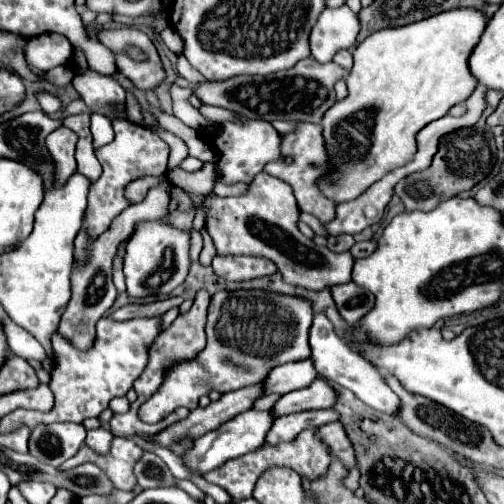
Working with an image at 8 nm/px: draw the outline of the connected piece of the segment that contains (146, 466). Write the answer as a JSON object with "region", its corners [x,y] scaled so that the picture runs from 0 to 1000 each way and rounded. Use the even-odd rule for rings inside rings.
{"region":[[[290,897],[282,913],[266,925],[266,940],[274,948],[274,960],[290,968],[325,968],[325,964],[349,964],[349,948],[337,940],[333,925],[306,901]]]}

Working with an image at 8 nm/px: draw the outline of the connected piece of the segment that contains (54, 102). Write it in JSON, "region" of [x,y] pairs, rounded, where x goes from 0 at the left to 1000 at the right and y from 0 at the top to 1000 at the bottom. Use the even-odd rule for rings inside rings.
{"region":[[[77,181],[73,194],[83,218],[93,226],[103,226],[105,218],[117,218],[119,214],[121,198],[109,187],[95,181]]]}

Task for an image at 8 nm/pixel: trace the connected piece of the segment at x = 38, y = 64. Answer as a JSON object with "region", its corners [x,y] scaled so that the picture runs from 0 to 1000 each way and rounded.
{"region":[[[83,67],[83,71],[71,71],[60,79],[56,87],[56,99],[52,99],[52,119],[63,135],[79,139],[79,143],[91,143],[99,135],[111,135],[111,131],[135,131],[147,139],[143,131],[143,115],[147,115],[147,95],[139,87],[139,79],[131,71],[119,71],[119,67]]]}

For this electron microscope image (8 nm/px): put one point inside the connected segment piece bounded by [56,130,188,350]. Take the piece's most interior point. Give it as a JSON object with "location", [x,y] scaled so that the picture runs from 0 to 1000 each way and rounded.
{"location":[185,579]}

